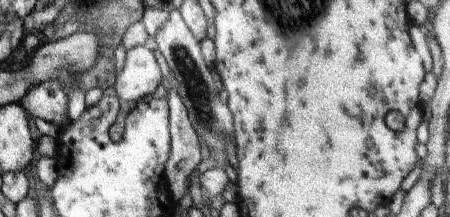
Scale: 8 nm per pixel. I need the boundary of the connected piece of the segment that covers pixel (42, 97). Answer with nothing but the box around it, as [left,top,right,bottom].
[18,80,69,125]

